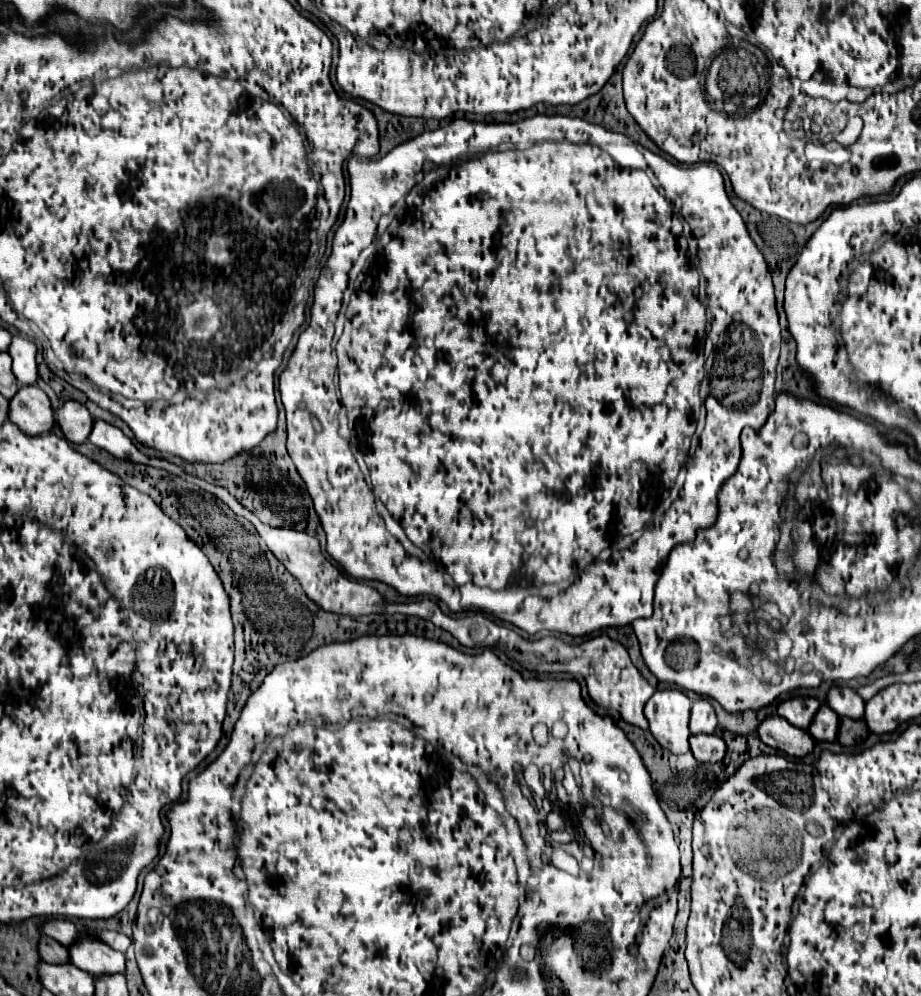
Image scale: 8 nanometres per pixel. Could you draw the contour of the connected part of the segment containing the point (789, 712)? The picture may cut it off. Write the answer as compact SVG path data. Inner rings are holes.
M792 698L778 704L778 714L786 718L792 726L808 730L818 708L820 708L820 702L816 698Z

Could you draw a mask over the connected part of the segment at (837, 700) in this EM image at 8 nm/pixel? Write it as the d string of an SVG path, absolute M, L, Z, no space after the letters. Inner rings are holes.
M830 688L828 692L828 706L838 714L838 716L848 716L848 718L864 718L864 700L850 688Z

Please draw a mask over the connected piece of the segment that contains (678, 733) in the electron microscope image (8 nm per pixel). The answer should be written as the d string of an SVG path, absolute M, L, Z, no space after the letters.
M678 690L654 692L654 696L644 706L652 736L660 742L660 746L664 746L672 754L690 752L690 706L690 698Z

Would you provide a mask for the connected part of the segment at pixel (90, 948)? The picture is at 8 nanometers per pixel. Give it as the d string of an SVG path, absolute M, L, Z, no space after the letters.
M94 936L80 938L80 942L72 944L70 948L70 962L80 970L92 974L94 978L124 974L126 972L126 958L124 954L108 948L106 944L98 942Z

